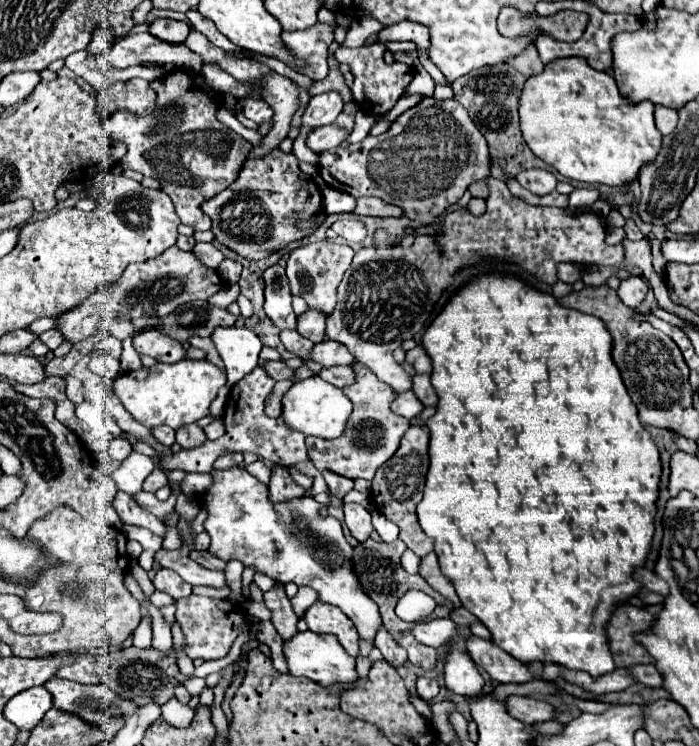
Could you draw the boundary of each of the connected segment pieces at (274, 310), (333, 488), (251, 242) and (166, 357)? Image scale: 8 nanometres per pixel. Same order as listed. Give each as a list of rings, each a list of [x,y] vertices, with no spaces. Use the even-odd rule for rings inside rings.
[[[272,265],[264,271],[266,281],[266,303],[264,311],[278,329],[296,329],[296,313],[292,311],[290,285],[282,265]]]
[[[324,473],[324,479],[326,479],[328,487],[330,487],[330,493],[336,495],[340,501],[342,501],[342,497],[344,497],[348,491],[354,489],[354,481],[352,481],[352,479],[338,477],[336,473]]]
[[[272,149],[268,155],[250,159],[240,171],[240,177],[218,197],[212,197],[204,213],[212,219],[216,241],[244,259],[264,259],[292,241],[312,235],[326,219],[322,209],[322,193],[312,177],[304,177],[298,159],[292,153]],[[298,221],[314,221],[308,229],[298,229]]]
[[[156,329],[136,335],[134,337],[134,349],[138,353],[154,357],[160,363],[176,363],[176,361],[186,359],[186,349],[182,347],[182,343],[156,331]]]

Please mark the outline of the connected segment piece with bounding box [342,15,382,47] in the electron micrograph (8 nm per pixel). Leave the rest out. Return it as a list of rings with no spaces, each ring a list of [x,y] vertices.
[[[360,17],[360,19],[354,19],[352,25],[350,25],[350,31],[346,35],[346,41],[342,43],[344,47],[362,47],[364,41],[372,35],[372,33],[378,33],[382,29],[382,23],[374,17]]]

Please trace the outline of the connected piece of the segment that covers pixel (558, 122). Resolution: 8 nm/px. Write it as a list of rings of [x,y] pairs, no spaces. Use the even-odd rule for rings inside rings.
[[[580,57],[552,61],[546,65],[542,75],[528,77],[520,101],[520,127],[536,157],[552,165],[560,175],[590,185],[630,185],[638,177],[642,165],[656,161],[662,147],[662,133],[654,125],[654,105],[648,101],[642,101],[642,105],[626,105],[618,93],[614,77],[590,69],[590,65]]]

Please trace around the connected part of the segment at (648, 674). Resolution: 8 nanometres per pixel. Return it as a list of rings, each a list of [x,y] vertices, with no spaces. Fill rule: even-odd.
[[[638,665],[638,667],[632,667],[630,671],[634,673],[634,679],[640,683],[650,685],[650,687],[662,687],[664,679],[654,665]]]

